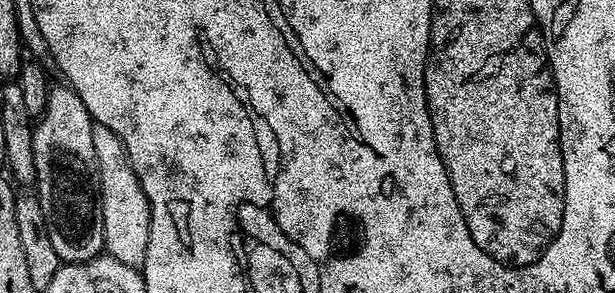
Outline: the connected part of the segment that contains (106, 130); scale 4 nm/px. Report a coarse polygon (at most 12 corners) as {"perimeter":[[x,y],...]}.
{"perimeter":[[93,124],[104,253],[143,266],[148,200],[124,145]]}

